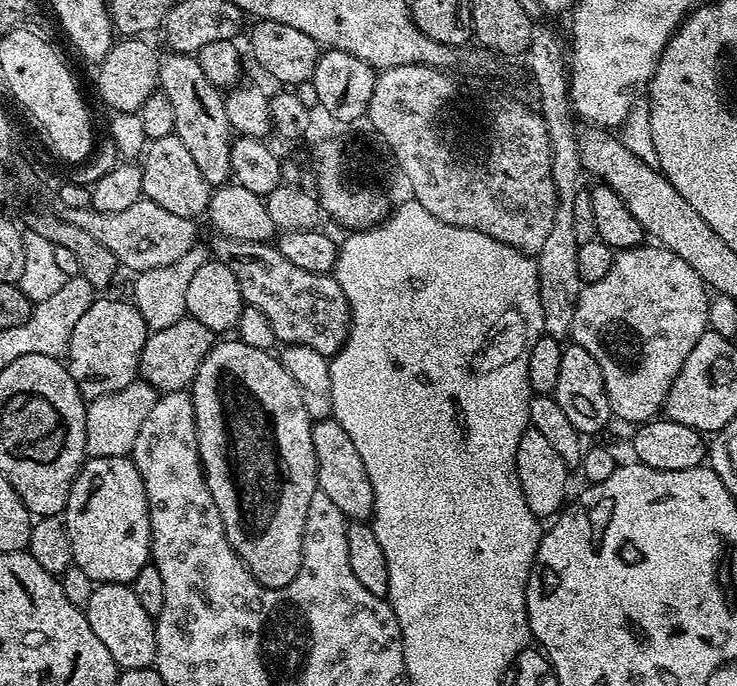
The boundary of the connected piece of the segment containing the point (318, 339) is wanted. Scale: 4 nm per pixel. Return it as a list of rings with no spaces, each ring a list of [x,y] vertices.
[[[223,238],[217,241],[216,252],[214,248],[215,259],[230,266],[234,278],[238,278],[238,286],[242,290],[245,305],[262,310],[262,314],[270,318],[270,326],[274,326],[274,334],[281,345],[310,346],[310,350],[318,350],[318,354],[329,358],[339,352],[352,328],[352,311],[346,302],[346,294],[342,294],[342,286],[338,286],[335,275],[310,274],[310,270],[301,270],[298,266],[293,266],[272,242],[259,244]]]

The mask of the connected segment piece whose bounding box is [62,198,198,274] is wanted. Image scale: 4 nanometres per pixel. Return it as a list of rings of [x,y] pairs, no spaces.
[[[143,198],[134,202],[134,206],[118,210],[115,214],[106,214],[90,207],[82,210],[64,208],[62,215],[66,222],[70,222],[70,226],[78,226],[78,230],[86,230],[86,234],[91,234],[94,242],[102,242],[102,246],[114,254],[117,265],[124,267],[125,264],[132,274],[178,262],[186,250],[198,244],[196,220],[178,218],[178,214],[170,214],[170,210],[162,210],[162,206]]]

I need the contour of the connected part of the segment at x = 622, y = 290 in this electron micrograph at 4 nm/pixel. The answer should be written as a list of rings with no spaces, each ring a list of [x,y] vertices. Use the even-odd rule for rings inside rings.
[[[648,247],[619,249],[613,255],[606,278],[583,285],[570,333],[575,344],[582,346],[582,350],[590,350],[594,362],[598,362],[613,417],[631,426],[646,424],[661,415],[664,399],[674,378],[678,378],[678,370],[682,370],[682,362],[686,362],[690,350],[694,350],[694,342],[708,328],[710,292],[704,280],[670,249]]]

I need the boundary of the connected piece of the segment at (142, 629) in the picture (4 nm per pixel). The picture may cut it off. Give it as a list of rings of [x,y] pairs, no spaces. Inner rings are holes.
[[[96,584],[90,594],[90,602],[82,609],[90,622],[90,630],[98,634],[102,646],[110,650],[117,669],[151,668],[156,662],[156,621],[138,603],[138,597],[126,584]]]

